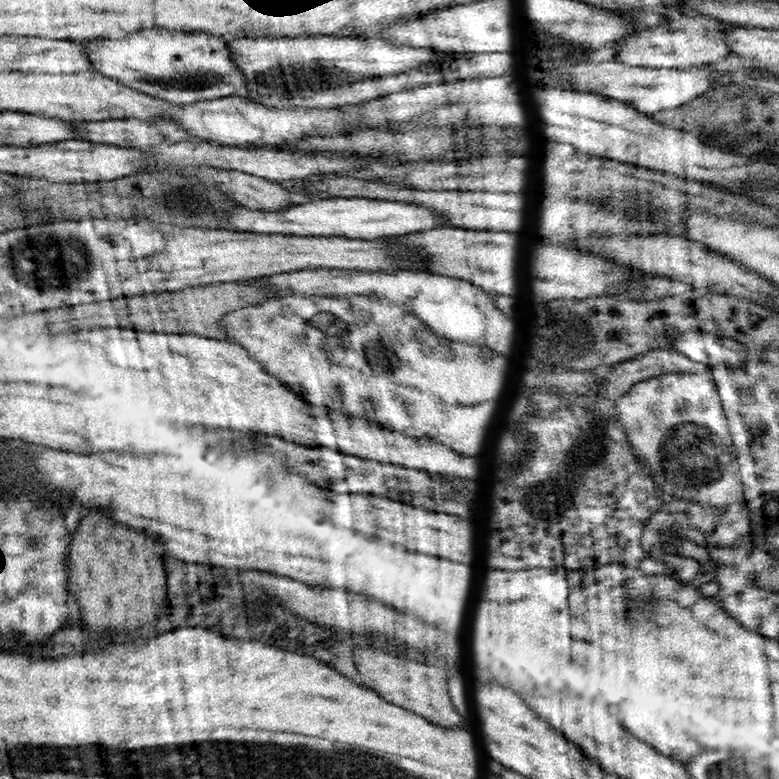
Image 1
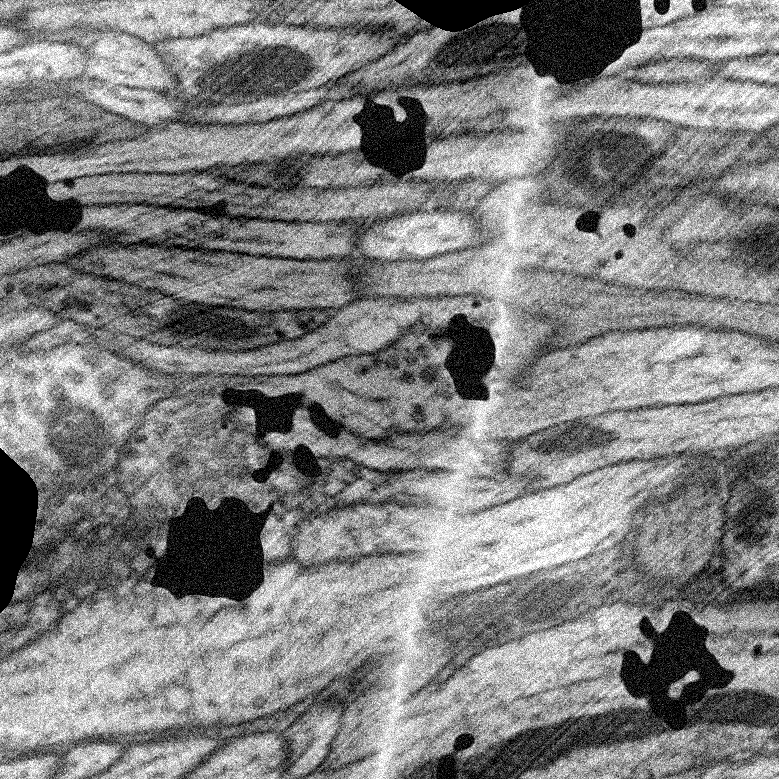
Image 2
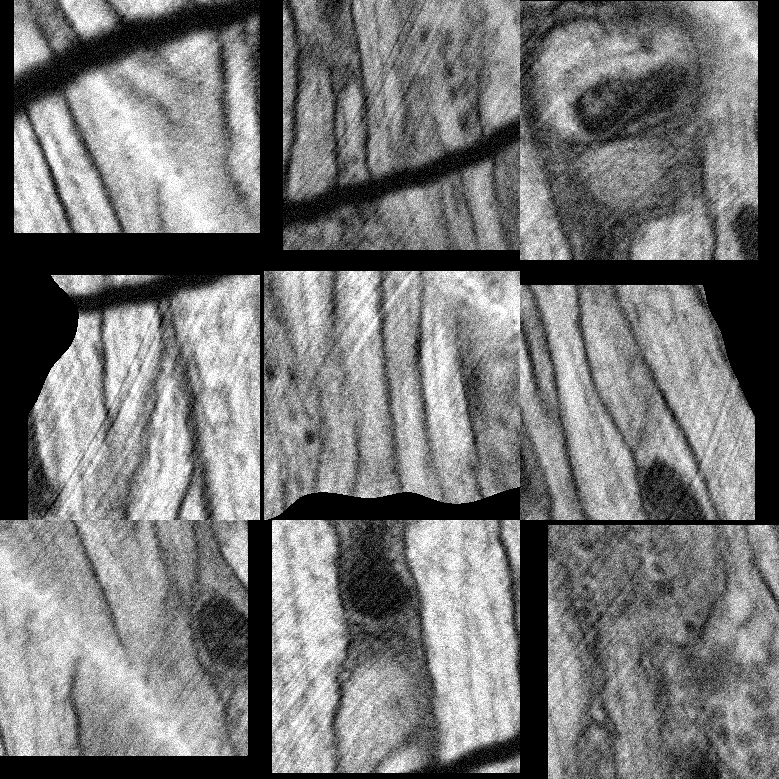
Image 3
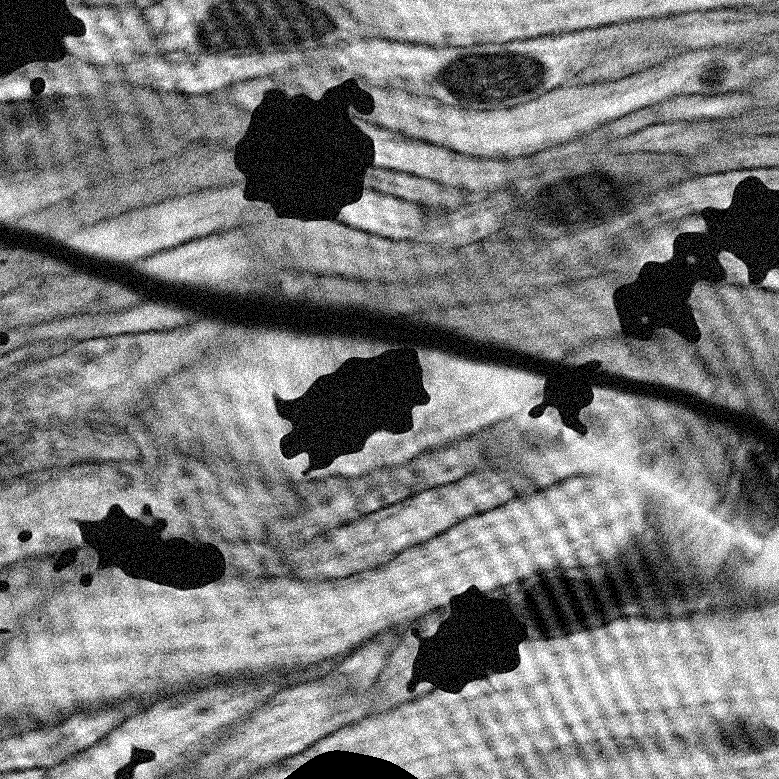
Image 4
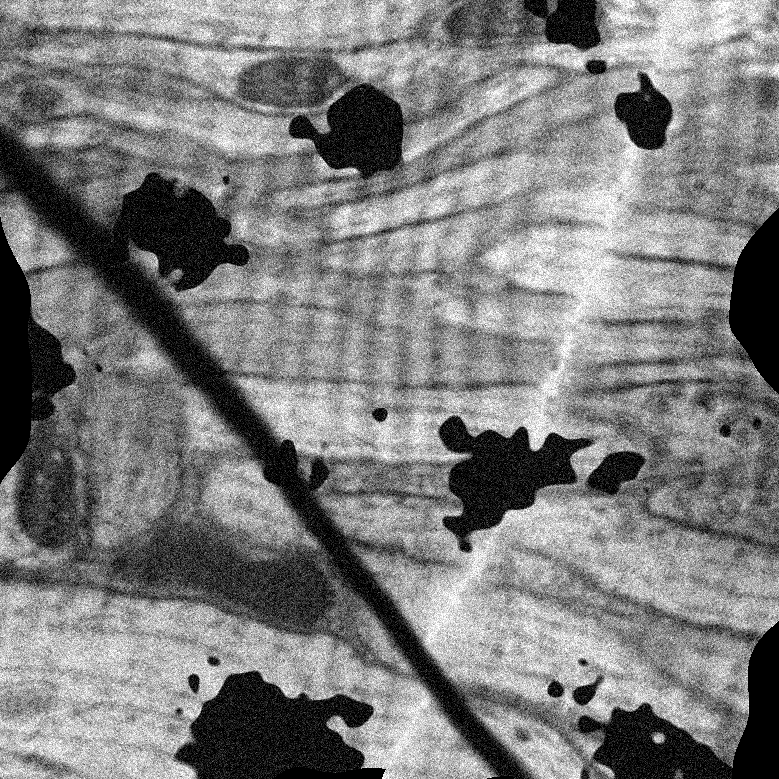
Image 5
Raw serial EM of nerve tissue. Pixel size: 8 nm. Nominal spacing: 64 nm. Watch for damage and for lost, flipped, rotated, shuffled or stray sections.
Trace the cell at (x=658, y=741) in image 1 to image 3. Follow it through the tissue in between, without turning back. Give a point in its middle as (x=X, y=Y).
(x=192, y=517)

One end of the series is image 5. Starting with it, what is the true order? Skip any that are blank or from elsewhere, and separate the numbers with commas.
5, 4, 3, 2, 1

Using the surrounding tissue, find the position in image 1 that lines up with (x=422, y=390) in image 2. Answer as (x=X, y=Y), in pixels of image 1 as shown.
(x=394, y=377)

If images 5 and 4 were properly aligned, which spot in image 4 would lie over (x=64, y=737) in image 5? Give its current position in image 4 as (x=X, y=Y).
(x=706, y=772)

